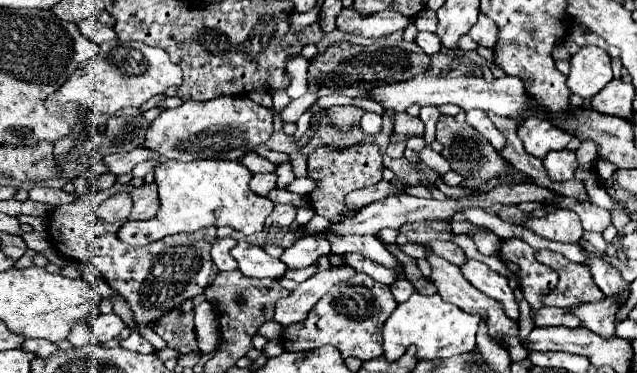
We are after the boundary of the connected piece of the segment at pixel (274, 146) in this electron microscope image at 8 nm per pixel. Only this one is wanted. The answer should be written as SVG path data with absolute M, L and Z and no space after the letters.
M279 113L274 114L274 132L273 136L271 136L271 140L267 142L267 148L269 150L275 150L275 152L291 152L291 150L301 150L301 146L299 146L299 142L295 142L291 136L287 136L285 132L283 132L283 122L279 115Z

